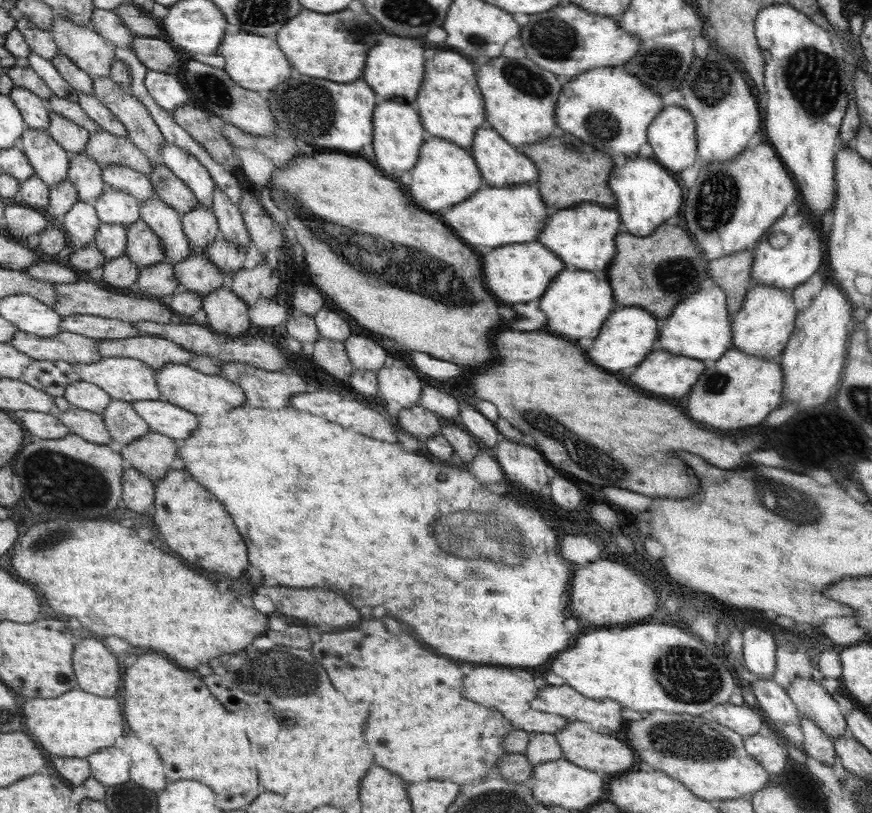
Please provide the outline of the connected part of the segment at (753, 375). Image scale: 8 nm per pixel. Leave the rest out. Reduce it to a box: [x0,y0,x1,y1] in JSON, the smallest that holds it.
[686,347,785,432]

